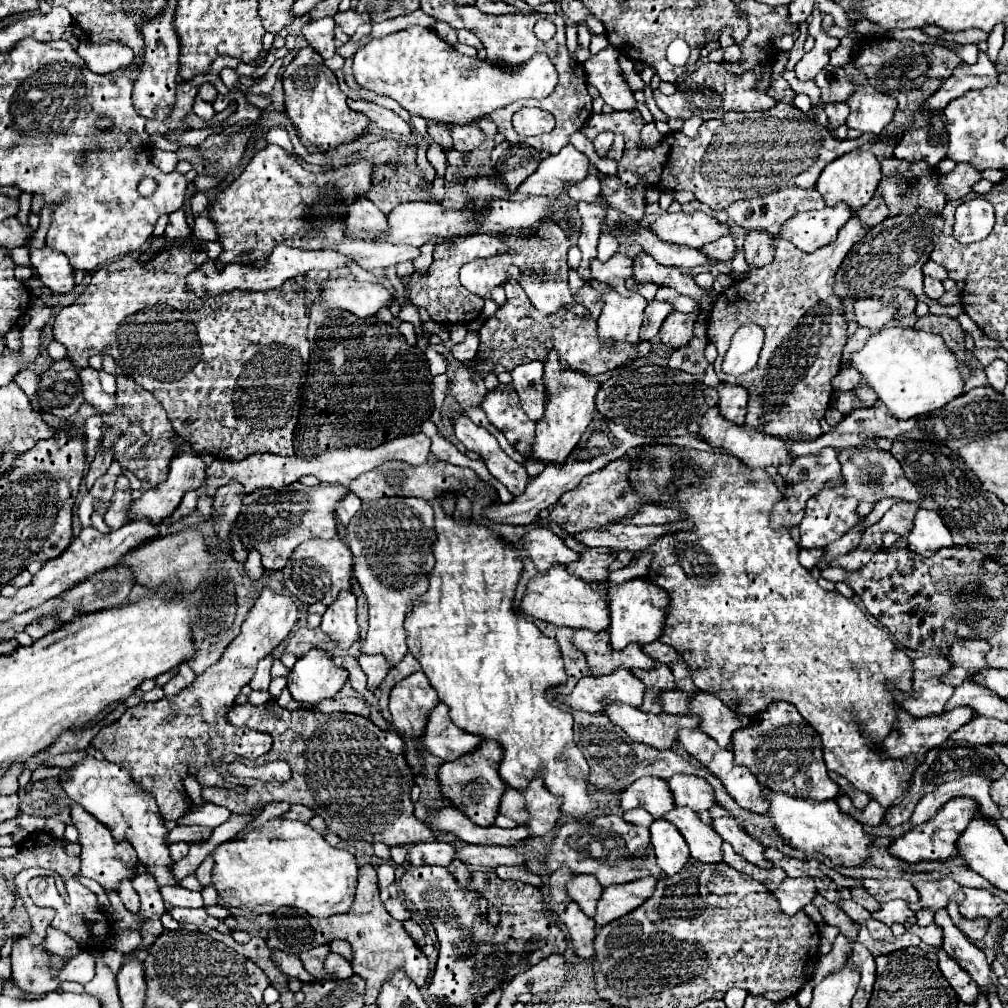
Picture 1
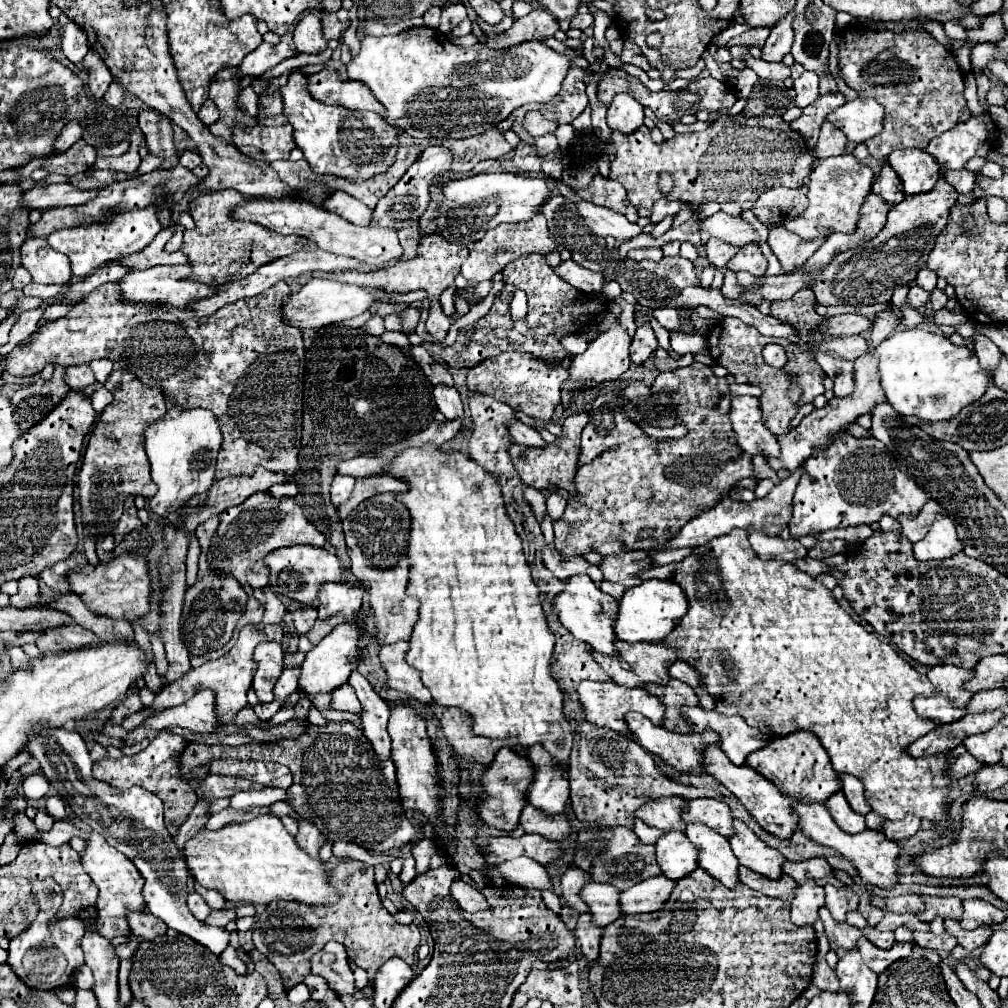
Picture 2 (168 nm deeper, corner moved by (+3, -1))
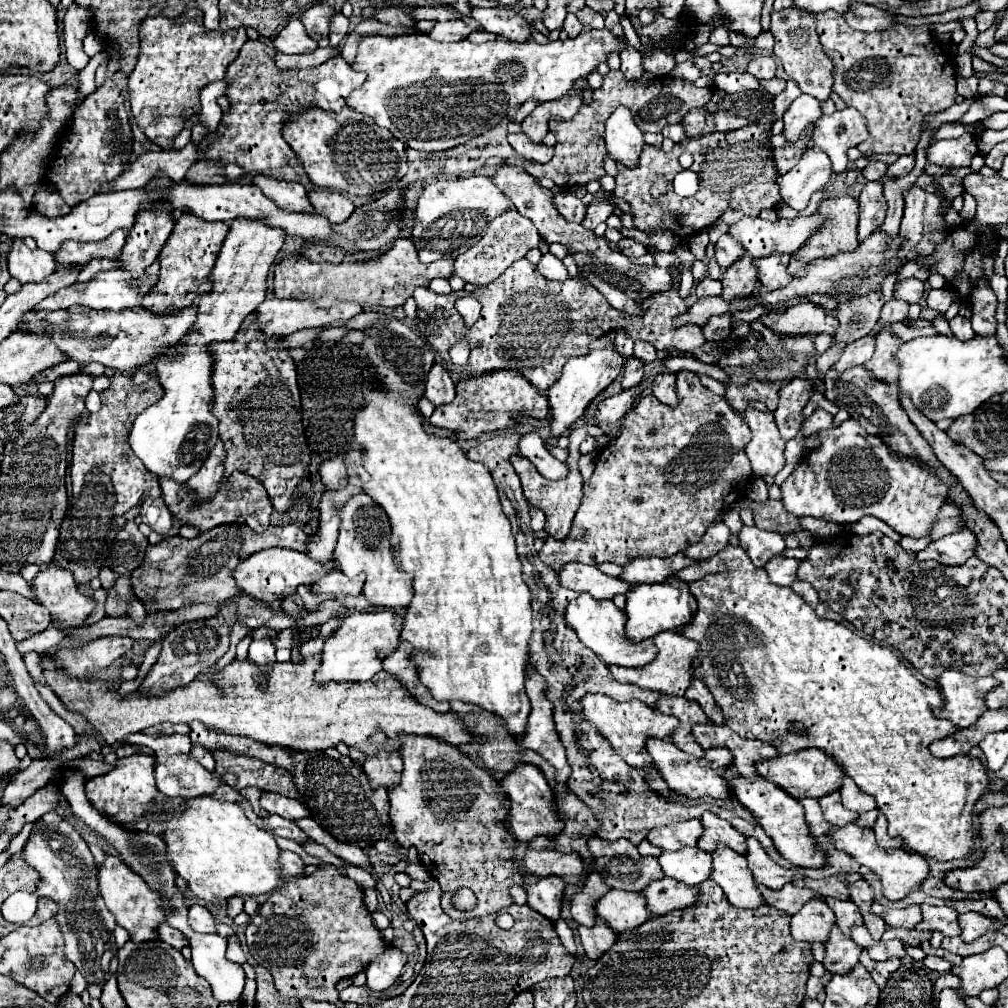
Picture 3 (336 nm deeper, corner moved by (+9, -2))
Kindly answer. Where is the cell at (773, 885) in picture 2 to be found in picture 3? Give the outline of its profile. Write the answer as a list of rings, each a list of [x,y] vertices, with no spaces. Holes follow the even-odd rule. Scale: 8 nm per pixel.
[[[787,883],[787,885],[785,885],[783,889],[779,889],[779,891],[771,891],[771,889],[767,889],[765,885],[759,885],[759,893],[761,893],[763,899],[767,901],[767,905],[771,905],[771,907],[775,907],[775,909],[781,909],[781,911],[785,911],[785,913],[789,913],[789,915],[795,915],[795,913],[797,913],[807,901],[811,901],[811,899],[823,899],[823,901],[825,901],[825,897],[817,895],[815,891],[795,887],[793,883]]]

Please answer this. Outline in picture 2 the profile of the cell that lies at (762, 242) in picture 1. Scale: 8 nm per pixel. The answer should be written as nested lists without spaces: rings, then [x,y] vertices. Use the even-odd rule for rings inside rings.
[[[747,244],[729,260],[727,268],[733,270],[733,272],[745,270],[745,272],[749,272],[753,276],[763,276],[765,270],[767,270],[767,260],[761,254],[757,244]]]

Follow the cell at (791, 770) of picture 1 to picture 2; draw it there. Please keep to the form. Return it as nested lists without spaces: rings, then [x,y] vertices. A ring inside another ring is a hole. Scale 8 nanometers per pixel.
[[[793,732],[791,736],[777,736],[765,748],[751,752],[745,764],[763,774],[767,780],[771,780],[783,796],[789,796],[805,804],[825,802],[829,796],[833,796],[833,792],[841,790],[839,776],[833,772],[825,748],[817,740],[817,736],[809,732]]]

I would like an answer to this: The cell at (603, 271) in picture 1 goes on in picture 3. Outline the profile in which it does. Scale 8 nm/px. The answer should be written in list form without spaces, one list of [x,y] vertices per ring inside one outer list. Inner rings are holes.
[[[545,253],[539,261],[539,271],[543,277],[547,277],[549,280],[565,281],[569,276],[566,267],[561,263],[561,259],[557,259],[555,255],[551,253]]]

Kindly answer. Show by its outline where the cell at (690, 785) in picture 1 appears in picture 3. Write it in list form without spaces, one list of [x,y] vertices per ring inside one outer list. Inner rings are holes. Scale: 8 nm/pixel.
[[[711,811],[703,813],[703,837],[699,839],[697,847],[707,851],[707,853],[713,853],[715,851],[715,845],[723,845],[723,847],[729,847],[729,849],[735,849],[735,853],[741,853],[741,855],[747,855],[747,839],[745,835],[741,835],[735,827],[731,827],[729,821],[725,819],[719,819],[715,817]]]

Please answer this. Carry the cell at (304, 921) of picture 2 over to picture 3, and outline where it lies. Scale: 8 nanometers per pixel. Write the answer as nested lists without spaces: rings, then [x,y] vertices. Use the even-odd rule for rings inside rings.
[[[325,865],[319,867],[309,877],[287,879],[269,899],[255,911],[245,929],[247,947],[255,965],[263,965],[275,979],[275,987],[283,997],[295,999],[311,999],[311,1001],[327,1001],[333,1003],[333,989],[341,979],[353,977],[363,971],[383,949],[389,945],[383,941],[381,933],[375,929],[371,915],[363,903],[361,887],[349,879],[339,875],[337,867]]]

